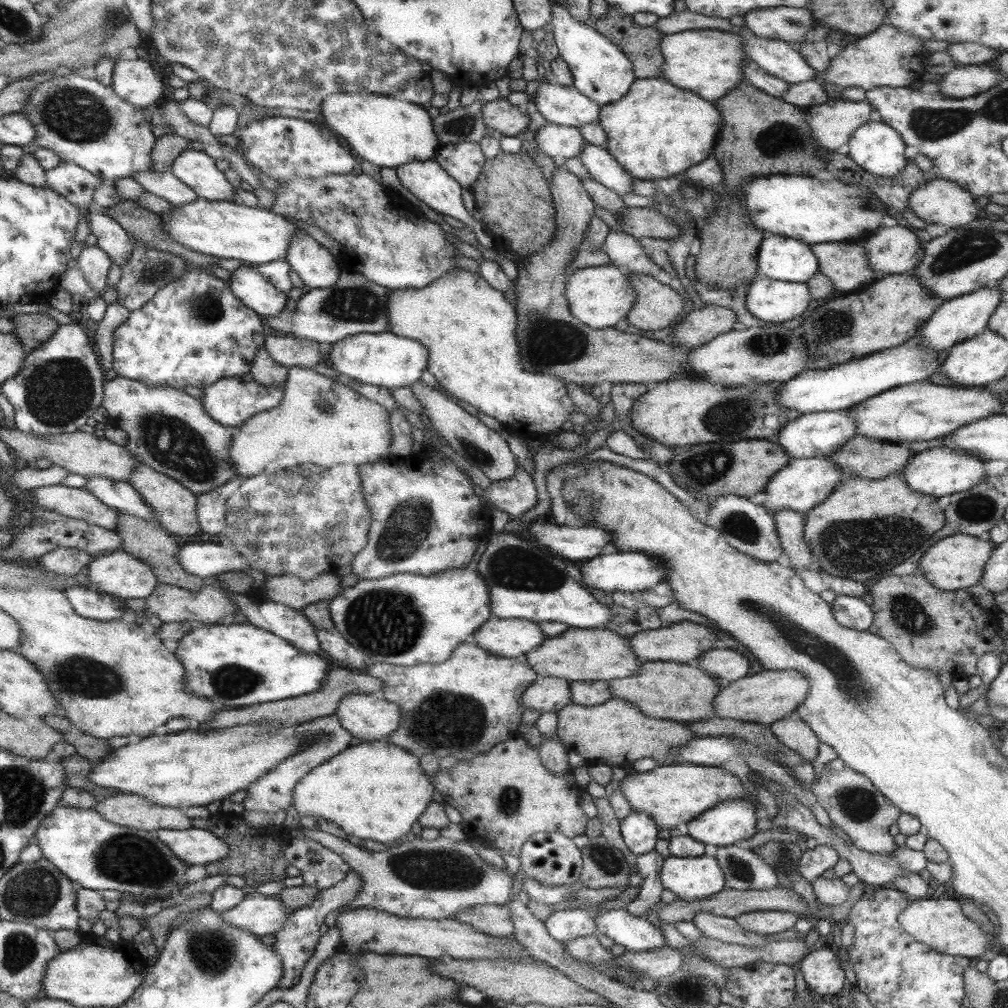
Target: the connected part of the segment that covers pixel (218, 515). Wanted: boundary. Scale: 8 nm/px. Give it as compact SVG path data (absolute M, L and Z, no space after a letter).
M245 477L231 478L220 487L213 488L205 494L196 494L196 513L200 523L200 533L212 537L219 535L225 528L225 503L229 496L237 490Z

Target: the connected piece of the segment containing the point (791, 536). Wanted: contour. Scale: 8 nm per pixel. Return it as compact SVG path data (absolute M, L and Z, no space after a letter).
M781 509L773 517L780 548L795 570L810 570L811 553L803 541L803 514L791 509Z

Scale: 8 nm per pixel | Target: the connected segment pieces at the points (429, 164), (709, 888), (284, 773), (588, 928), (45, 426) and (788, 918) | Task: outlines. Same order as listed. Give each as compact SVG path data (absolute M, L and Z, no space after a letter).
M413 160L407 164L402 164L400 167L395 168L396 175L398 176L399 182L403 188L417 200L426 204L431 210L436 213L444 214L445 216L451 216L455 218L463 226L469 228L474 232L476 240L486 248L493 248L491 244L492 232L486 228L481 220L476 221L467 214L467 210L463 208L461 204L461 198L459 198L459 182L453 180L453 177L445 172L435 160Z
M675 857L663 859L660 871L662 889L672 892L677 899L694 902L709 899L725 887L723 870L716 857Z
M333 714L321 716L313 720L301 723L292 728L291 733L297 736L297 739L303 739L305 746L301 746L299 752L287 756L281 760L281 763L267 771L265 775L260 776L255 783L249 784L245 788L245 798L243 798L243 810L260 810L263 812L275 812L276 810L286 810L292 804L292 791L305 775L312 768L335 756L337 753L344 751L351 746L352 734L343 727L337 717Z
M572 908L553 912L544 923L545 929L553 941L563 943L577 937L595 934L591 912Z
M71 323L59 326L59 330L51 336L51 340L45 340L45 344L43 346L39 346L39 348L35 350L31 350L31 352L27 352L27 356L25 356L25 364L23 364L23 368L19 371L17 376L13 376L12 379L7 380L1 385L2 394L8 399L9 403L15 409L15 426L18 430L21 430L25 433L30 433L31 435L37 437L49 437L59 434L73 433L78 432L85 426L85 424L90 424L93 422L95 412L99 406L104 404L104 390L105 390L105 368L101 363L99 354L95 354L96 346L91 346L91 338L87 336L87 332L85 329L79 324Z
M756 911L738 915L734 922L743 930L757 935L773 935L783 930L791 930L798 916L784 911Z

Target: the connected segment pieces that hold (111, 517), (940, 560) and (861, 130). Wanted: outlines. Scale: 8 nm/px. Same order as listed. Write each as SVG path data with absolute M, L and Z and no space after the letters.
M58 484L31 490L38 506L71 519L86 520L92 525L117 531L120 511L101 502L87 488L71 488Z
M952 535L935 542L917 564L917 574L921 574L938 589L945 591L964 590L979 582L983 574L983 564L996 548L990 540L979 540L968 535Z
M868 121L865 124L861 124L853 132L847 145L847 156L865 172L873 174L873 176L883 176L883 178L897 176L903 170L903 166L905 166L907 161L903 155L903 150L905 150L904 139L896 129L881 121Z

